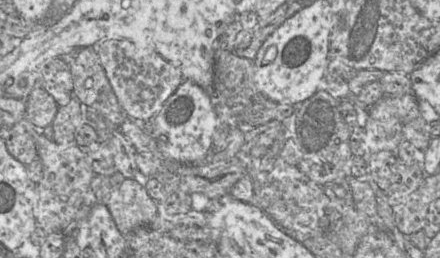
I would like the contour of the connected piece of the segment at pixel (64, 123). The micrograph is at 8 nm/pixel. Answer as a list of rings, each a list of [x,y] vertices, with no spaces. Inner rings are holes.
[[[73,97],[67,104],[58,106],[52,121],[53,139],[56,143],[70,145],[78,128],[89,121],[89,109]]]

